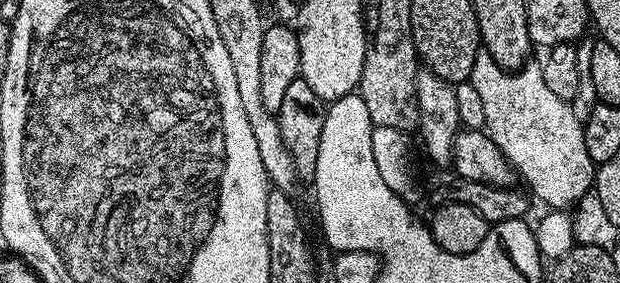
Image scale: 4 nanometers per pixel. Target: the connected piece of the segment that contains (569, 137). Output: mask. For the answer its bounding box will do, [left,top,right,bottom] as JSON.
[468,50,595,210]

